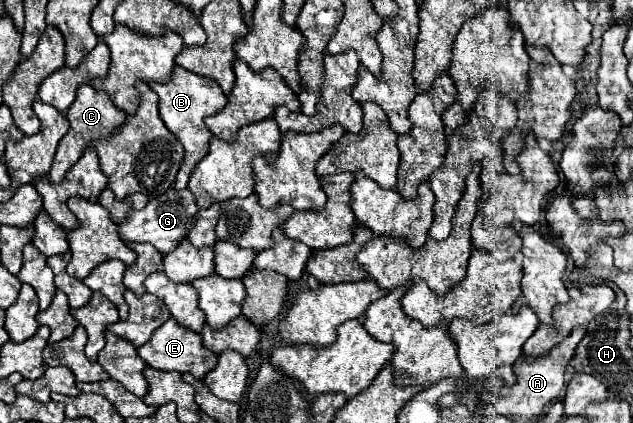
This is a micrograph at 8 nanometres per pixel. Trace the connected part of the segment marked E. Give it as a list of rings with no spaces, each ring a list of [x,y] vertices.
[[[169,318],[161,328],[157,328],[151,336],[151,340],[147,344],[143,344],[141,348],[137,348],[137,354],[147,362],[147,366],[157,368],[157,370],[165,370],[165,372],[179,372],[179,374],[193,374],[195,378],[201,378],[211,372],[211,368],[215,368],[217,364],[217,356],[207,350],[203,346],[201,334],[191,332],[183,326],[179,326],[173,318]]]

